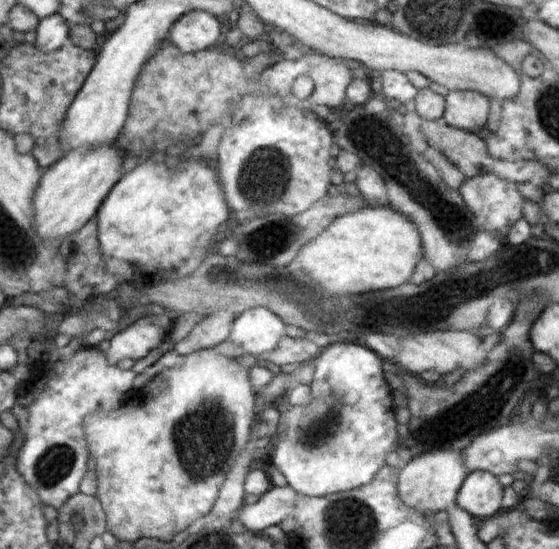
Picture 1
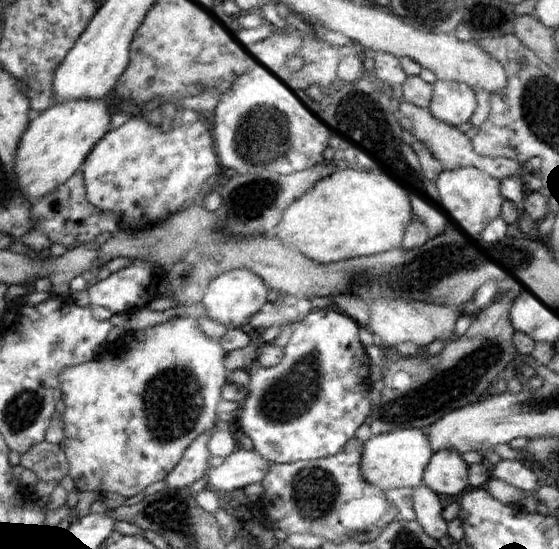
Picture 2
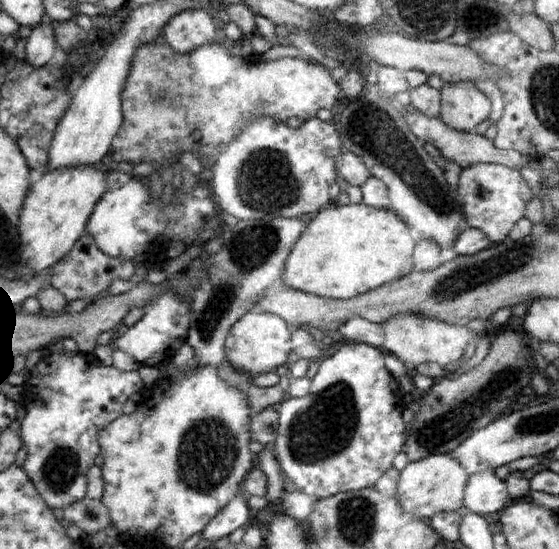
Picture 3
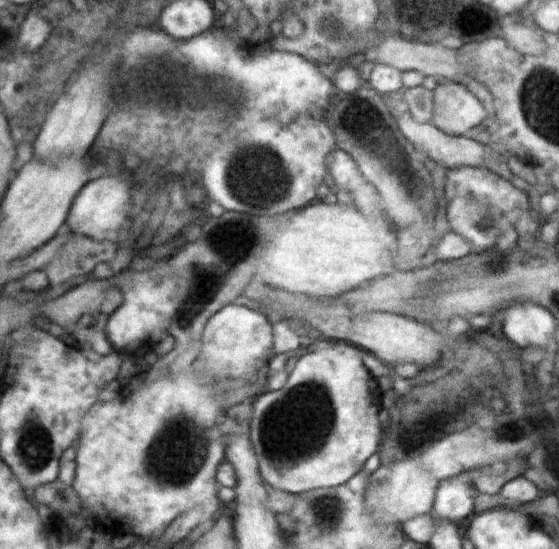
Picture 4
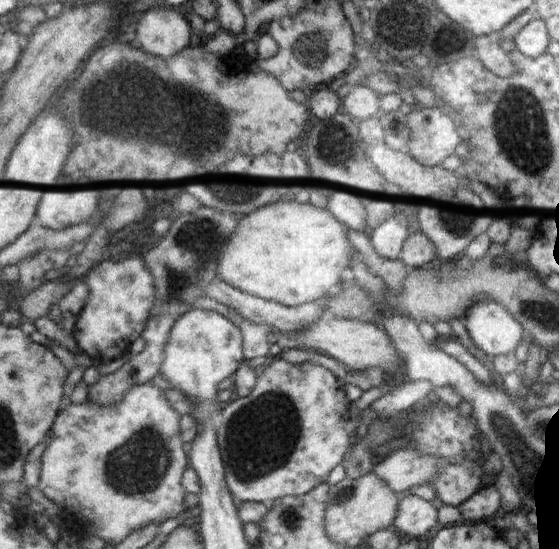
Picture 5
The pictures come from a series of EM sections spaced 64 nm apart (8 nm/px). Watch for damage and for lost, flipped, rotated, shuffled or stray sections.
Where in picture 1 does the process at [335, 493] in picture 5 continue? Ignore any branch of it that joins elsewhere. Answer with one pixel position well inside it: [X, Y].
[430, 482]

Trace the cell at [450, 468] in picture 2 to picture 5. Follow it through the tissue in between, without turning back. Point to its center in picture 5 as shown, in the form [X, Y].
[416, 517]

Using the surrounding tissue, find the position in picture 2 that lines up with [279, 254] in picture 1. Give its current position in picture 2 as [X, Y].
[268, 212]

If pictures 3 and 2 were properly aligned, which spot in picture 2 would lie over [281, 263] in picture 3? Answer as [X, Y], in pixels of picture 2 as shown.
[271, 221]

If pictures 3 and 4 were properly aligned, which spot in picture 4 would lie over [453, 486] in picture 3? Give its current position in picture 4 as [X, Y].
[425, 488]

